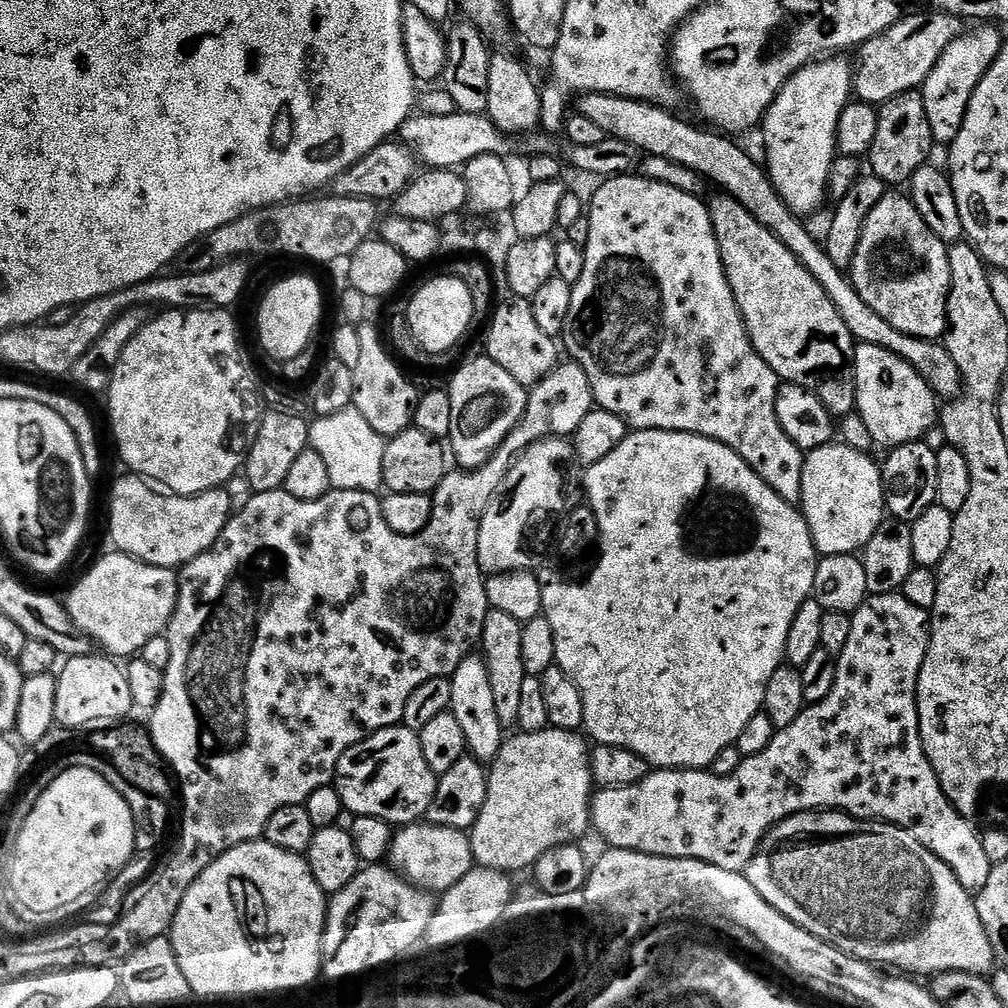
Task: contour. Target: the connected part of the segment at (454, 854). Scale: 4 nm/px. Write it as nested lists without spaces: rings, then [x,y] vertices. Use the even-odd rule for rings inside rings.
[[[447,822],[439,823],[440,824],[408,824],[401,832],[399,829],[392,837],[392,847],[390,849],[391,863],[395,865],[407,879],[420,886],[429,886],[428,884],[436,880],[444,880],[443,883],[445,885],[453,884],[474,866],[472,841],[469,833],[465,831],[463,827],[453,826]]]

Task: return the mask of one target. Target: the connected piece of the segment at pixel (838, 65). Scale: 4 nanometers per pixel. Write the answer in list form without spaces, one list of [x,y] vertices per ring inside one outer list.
[[[817,58],[788,79],[764,113],[766,175],[790,211],[808,218],[828,196],[828,175],[838,155],[838,118],[854,92],[854,68],[844,60]]]

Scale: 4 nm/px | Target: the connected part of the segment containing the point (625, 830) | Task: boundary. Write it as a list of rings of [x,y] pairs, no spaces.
[[[882,592],[879,594],[869,595],[867,600],[863,600],[859,608],[857,608],[855,612],[851,613],[850,623],[848,626],[848,637],[846,638],[846,646],[842,646],[842,650],[835,657],[834,682],[830,686],[830,694],[826,694],[826,698],[824,700],[821,700],[819,704],[808,704],[807,707],[805,707],[804,711],[798,714],[798,718],[794,718],[794,722],[790,726],[786,726],[785,728],[781,728],[779,729],[779,731],[777,731],[776,735],[772,737],[770,746],[766,746],[760,752],[755,752],[753,756],[743,757],[743,759],[739,761],[741,764],[738,765],[737,768],[729,774],[729,776],[715,776],[715,774],[712,773],[712,770],[701,770],[698,768],[657,768],[655,770],[649,771],[650,774],[645,778],[645,780],[636,780],[633,782],[633,784],[626,784],[628,782],[617,782],[613,783],[611,786],[601,787],[601,792],[599,789],[599,791],[597,791],[595,795],[593,795],[590,801],[590,824],[591,827],[596,827],[596,832],[601,836],[602,839],[605,840],[605,845],[611,846],[613,848],[630,848],[633,852],[650,852],[657,856],[693,856],[695,860],[705,860],[708,864],[716,864],[720,868],[740,870],[745,867],[743,864],[746,863],[752,855],[754,857],[757,855],[761,840],[764,839],[768,829],[771,828],[773,824],[787,817],[793,816],[793,814],[795,814],[796,812],[810,812],[813,810],[839,810],[841,812],[851,812],[853,816],[867,818],[870,820],[888,821],[891,824],[896,824],[900,828],[907,828],[908,831],[914,833],[916,837],[920,839],[921,842],[925,844],[933,854],[935,854],[935,856],[942,858],[942,862],[946,862],[946,866],[950,866],[950,870],[954,870],[954,874],[958,878],[958,882],[962,882],[962,886],[965,890],[967,890],[967,892],[973,894],[979,892],[982,886],[986,886],[986,878],[990,878],[993,866],[992,860],[990,858],[986,858],[984,836],[982,835],[982,832],[979,832],[979,830],[976,829],[974,825],[972,825],[973,821],[969,819],[969,817],[961,816],[958,809],[956,809],[956,807],[954,807],[954,805],[949,802],[947,794],[944,793],[942,786],[938,782],[938,774],[934,770],[934,766],[930,766],[930,758],[926,758],[926,750],[922,746],[920,727],[918,726],[916,687],[918,686],[918,674],[922,670],[922,662],[926,658],[926,650],[928,649],[928,629],[930,627],[930,616],[929,613],[925,611],[925,609],[923,612],[923,610],[920,609],[914,601],[907,600],[906,597],[900,595],[904,594],[897,594],[896,592]]]

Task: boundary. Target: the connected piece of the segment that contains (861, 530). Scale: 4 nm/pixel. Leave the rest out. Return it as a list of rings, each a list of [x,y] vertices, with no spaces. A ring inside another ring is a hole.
[[[843,442],[823,444],[805,455],[799,507],[804,513],[812,540],[816,543],[817,553],[821,557],[838,554],[851,556],[859,553],[868,545],[870,538],[874,538],[874,530],[878,530],[878,526],[886,519],[881,465],[877,461],[875,464],[870,457],[868,452],[860,452]]]

